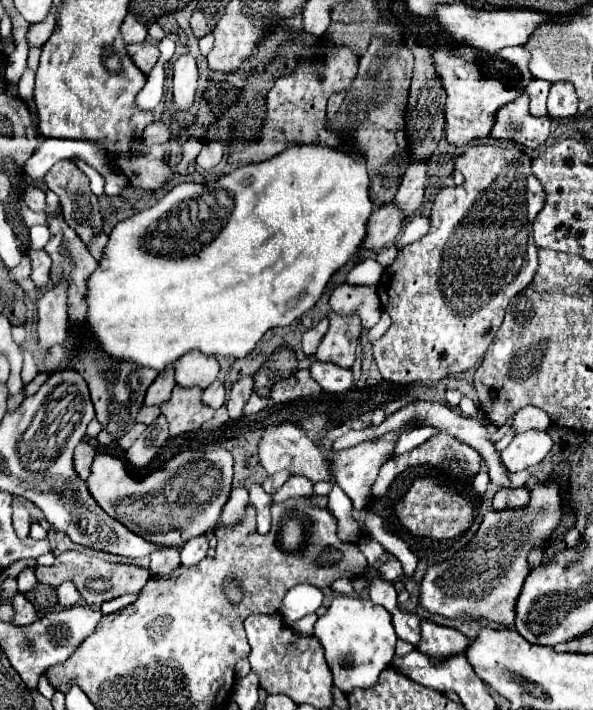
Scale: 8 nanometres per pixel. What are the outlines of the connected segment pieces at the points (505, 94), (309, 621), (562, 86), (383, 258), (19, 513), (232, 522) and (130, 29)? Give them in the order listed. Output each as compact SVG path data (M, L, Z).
M445 50L433 52L433 64L435 72L443 82L443 88L447 92L445 102L445 138L453 146L465 146L473 140L481 140L489 136L489 126L493 126L493 116L501 104L507 104L509 100L515 100L523 94L519 86L507 86L505 82L497 78L485 78L483 72L457 56L447 54Z
M316 613L307 615L302 619L292 622L289 627L300 635L312 635L314 631L315 622L318 620Z
M557 82L551 86L547 110L551 118L573 118L577 114L577 94L571 84Z
M387 246L387 248L383 248L383 250L377 254L375 260L381 262L385 268L389 268L389 264L393 264L395 256L397 256L397 248L395 248L395 246Z
M19 498L13 500L13 528L19 538L29 536L29 526L31 526L31 516L29 510L19 502Z
M233 488L231 496L225 504L225 508L221 510L221 516L217 520L215 528L229 528L229 526L237 526L241 524L241 520L245 518L245 504L249 500L249 492L245 488Z
M127 14L121 24L121 36L127 44L143 42L143 40L147 40L147 28L133 14Z

